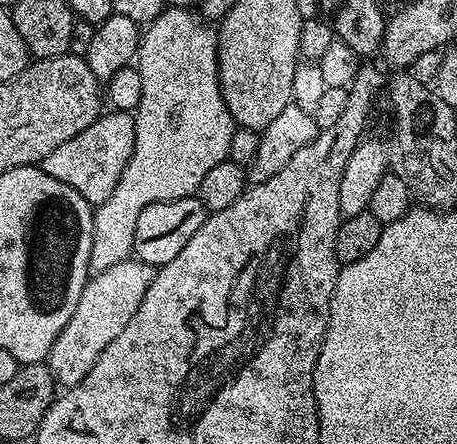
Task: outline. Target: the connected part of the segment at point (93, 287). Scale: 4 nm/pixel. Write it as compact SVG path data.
M131 257L120 261L120 265L104 269L104 273L87 278L80 301L76 301L76 309L72 317L68 317L68 325L60 329L60 337L56 337L50 350L48 366L59 388L75 387L88 377L88 369L96 365L96 357L124 333L124 325L128 325L136 309L140 309L140 301L144 301L144 293L148 293L148 285L152 285L155 274L155 267Z

